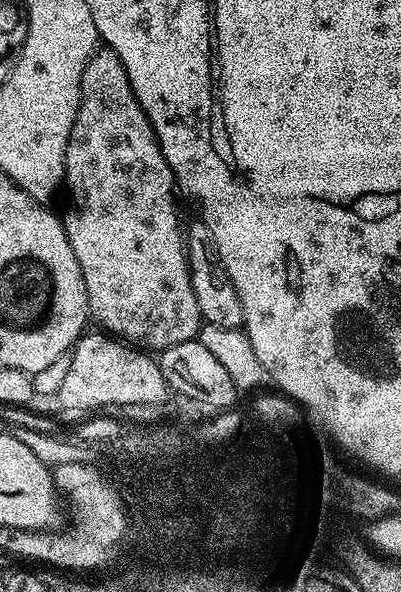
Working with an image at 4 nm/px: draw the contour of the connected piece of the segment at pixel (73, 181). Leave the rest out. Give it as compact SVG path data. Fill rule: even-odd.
M98 48L94 50L93 55L87 60L87 64L83 68L83 76L80 85L80 104L77 109L77 119L74 127L71 128L69 139L67 140L67 152L65 153L65 180L64 189L69 189L69 203L65 206L65 214L63 213L63 221L65 223L65 235L71 244L71 252L75 252L75 260L79 260L79 272L83 272L83 280L85 281L85 291L87 292L87 300L89 301L89 317L95 323L98 322L100 329L104 333L118 339L124 340L130 346L136 346L146 352L160 352L166 350L171 344L183 344L187 340L198 337L198 330L201 329L203 323L201 321L201 313L199 312L199 303L195 300L195 288L191 288L191 272L189 271L189 257L185 251L185 230L181 226L181 218L177 215L177 202L173 199L175 195L175 183L173 181L173 173L167 164L167 160L163 156L161 146L157 143L157 137L153 131L153 126L149 123L148 116L143 112L143 108L139 104L139 100L135 96L135 92L131 88L131 80L127 80L127 72L123 68L123 60L119 60L119 56L115 56L115 52L108 48Z

